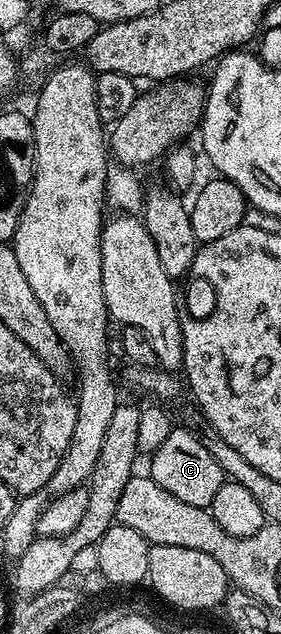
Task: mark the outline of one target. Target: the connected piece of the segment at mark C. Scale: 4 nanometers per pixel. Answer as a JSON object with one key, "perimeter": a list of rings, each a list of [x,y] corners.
{"perimeter":[[[183,426],[173,427],[170,438],[158,446],[156,452],[151,453],[152,469],[150,475],[162,490],[170,490],[174,498],[182,498],[182,502],[190,502],[190,506],[211,509],[214,502],[214,494],[218,494],[218,486],[226,482],[226,477],[222,466],[206,450],[204,441],[200,439],[195,431],[189,430]]]}

